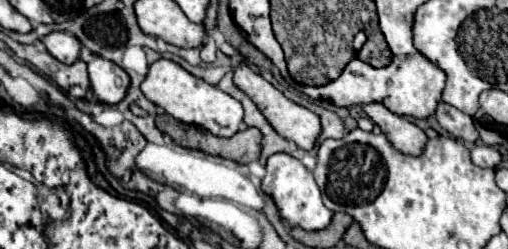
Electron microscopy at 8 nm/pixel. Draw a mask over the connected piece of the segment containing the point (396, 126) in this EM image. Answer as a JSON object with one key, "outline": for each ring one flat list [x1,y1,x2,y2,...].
{"outline":[[379,103,365,105,365,113,375,121,375,125,379,125,381,133,385,137,389,137,391,145,397,151,417,155,417,153,421,153,421,149,425,149,427,135,415,123,391,113,387,107,383,107]]}

